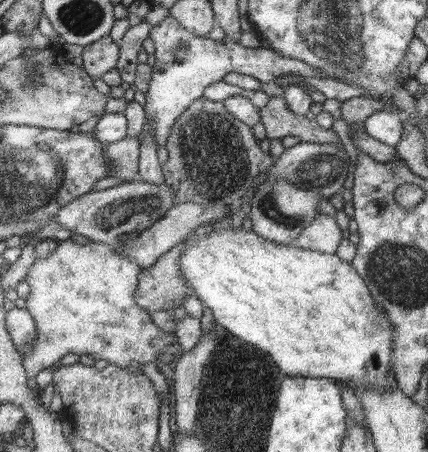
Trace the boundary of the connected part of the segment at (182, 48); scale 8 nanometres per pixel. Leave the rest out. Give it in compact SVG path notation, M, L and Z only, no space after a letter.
M167 16L158 25L153 26L148 36L155 44L156 60L152 65L153 71L149 90L146 92L144 112L154 131L152 137L157 148L166 146L168 138L172 135L174 123L193 102L203 97L205 88L223 80L227 73L248 75L262 83L271 83L275 77L289 74L326 77L322 71L304 61L283 57L263 46L244 47L239 41L234 42L227 36L221 41L198 36L181 27L180 23L171 16Z

